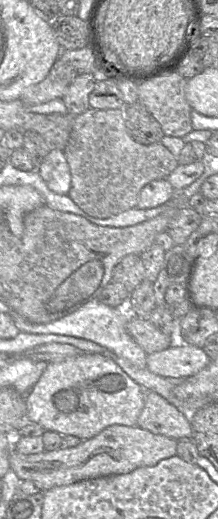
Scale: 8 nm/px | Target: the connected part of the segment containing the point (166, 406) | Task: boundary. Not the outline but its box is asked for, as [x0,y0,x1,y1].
[137,391,192,440]

